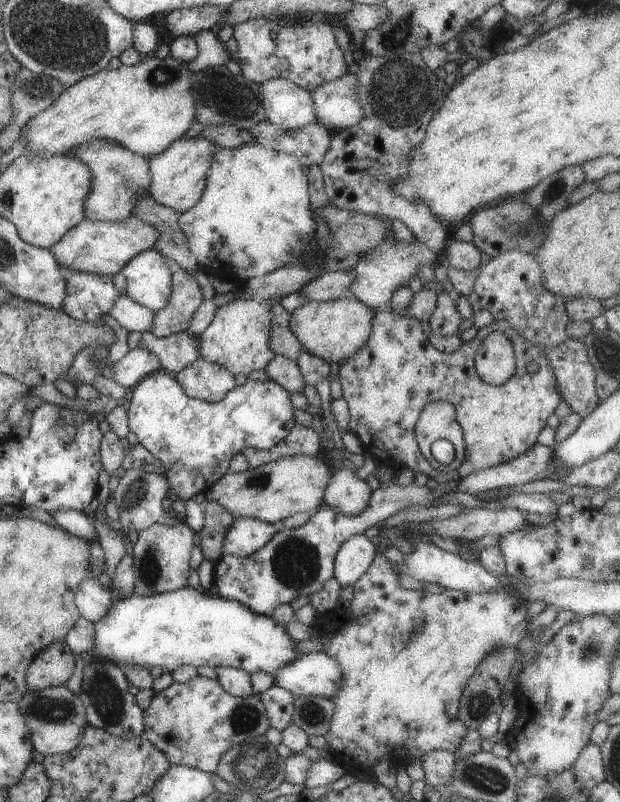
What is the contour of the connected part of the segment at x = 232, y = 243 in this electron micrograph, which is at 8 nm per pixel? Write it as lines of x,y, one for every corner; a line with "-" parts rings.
260,143
244,144
240,148
224,148
214,154
214,164
210,166
210,170
206,172
206,188
200,197
200,200
190,210
181,213
178,219
180,230
184,232
187,242
190,246
191,256
199,262
200,267
213,275
222,278
232,278
238,285
243,285
254,277
261,277
281,266
287,265
290,262
290,248
294,248
294,244
299,240
304,240
310,233
315,233
317,230
318,220
310,207
310,194
308,194
307,176
302,170
302,165
295,155
291,153
283,153
266,148

